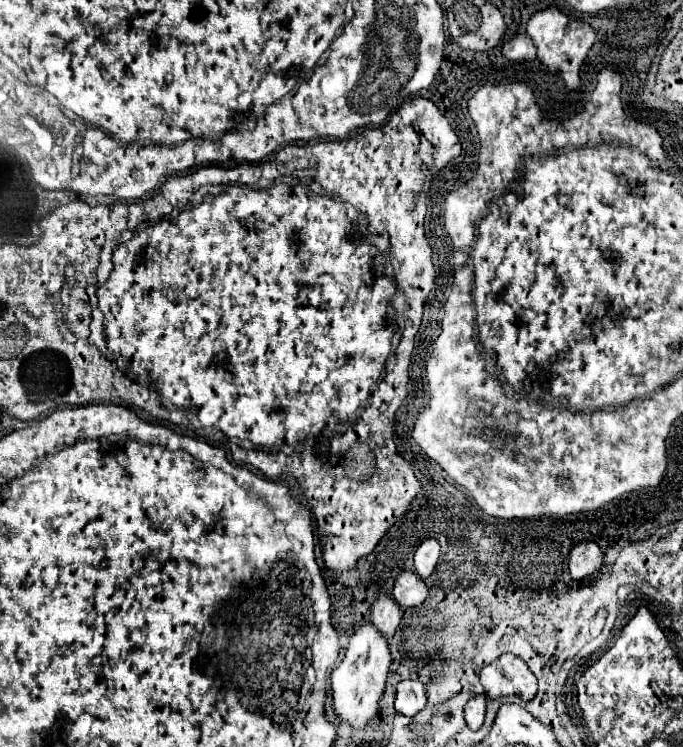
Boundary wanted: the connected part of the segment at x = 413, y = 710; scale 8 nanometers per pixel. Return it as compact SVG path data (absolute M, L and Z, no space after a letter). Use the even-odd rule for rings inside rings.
M400 681L398 683L398 693L396 693L396 711L406 717L414 717L420 713L426 705L426 689L420 681Z

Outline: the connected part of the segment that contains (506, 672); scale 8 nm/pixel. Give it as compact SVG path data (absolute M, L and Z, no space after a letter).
M512 653L500 655L480 673L480 683L490 699L516 695L522 701L532 701L538 685L528 665Z

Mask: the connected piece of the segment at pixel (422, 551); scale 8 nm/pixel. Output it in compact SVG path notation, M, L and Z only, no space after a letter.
M426 539L416 555L414 555L414 567L416 567L416 573L422 577L422 579L428 579L438 563L438 557L440 557L440 545L436 539Z

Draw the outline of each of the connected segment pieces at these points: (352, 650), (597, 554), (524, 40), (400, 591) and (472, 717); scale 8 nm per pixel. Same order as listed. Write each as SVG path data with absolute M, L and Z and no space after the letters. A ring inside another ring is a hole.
M372 623L362 625L348 643L344 661L332 671L332 707L336 717L342 723L348 723L352 729L364 729L378 713L378 701L384 693L384 681L390 667L390 649L388 643L378 635Z
M594 541L580 543L570 551L570 575L574 579L584 579L602 569L604 553Z
M516 35L504 43L502 55L508 61L532 61L536 59L536 47L528 35Z
M404 571L396 579L392 595L394 595L396 603L404 609L406 607L418 607L428 597L428 587L416 573Z
M476 695L472 697L468 703L466 703L466 709L464 709L464 715L466 715L466 723L472 731L478 731L484 723L484 715L486 715L486 697L484 695Z

